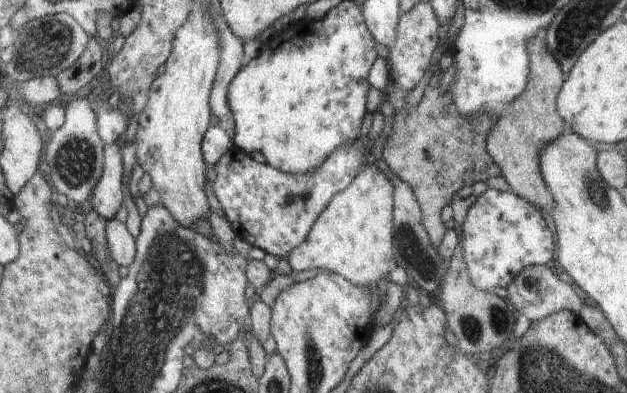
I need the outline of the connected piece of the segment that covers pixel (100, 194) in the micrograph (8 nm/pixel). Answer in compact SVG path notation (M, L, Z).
M110 143L106 147L104 175L91 196L91 205L103 218L116 220L124 209L124 144Z

